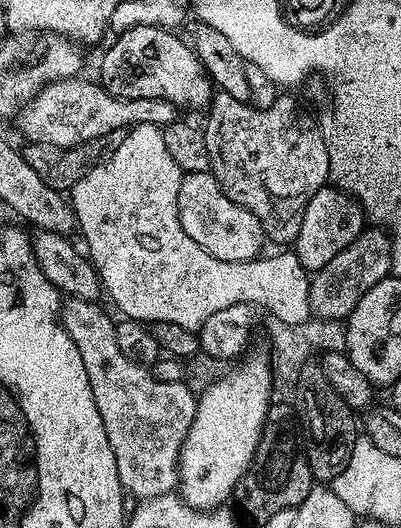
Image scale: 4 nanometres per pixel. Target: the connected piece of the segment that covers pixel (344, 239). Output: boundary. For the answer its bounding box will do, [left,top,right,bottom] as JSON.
[293,184,365,271]

